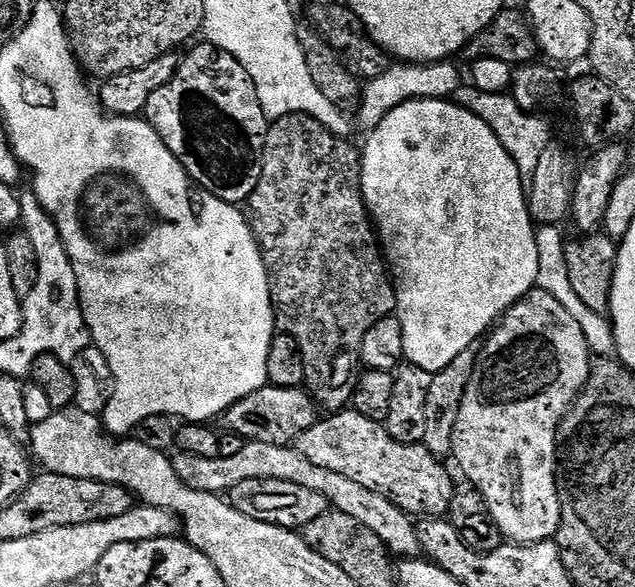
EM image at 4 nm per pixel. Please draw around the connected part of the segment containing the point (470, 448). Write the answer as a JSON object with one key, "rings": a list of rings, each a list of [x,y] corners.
{"rings":[[[533,291],[527,297],[521,299],[521,301],[516,302],[504,314],[502,324],[487,338],[487,341],[488,358],[485,359],[484,365],[482,361],[482,364],[479,366],[478,380],[475,383],[474,391],[470,392],[465,398],[461,405],[461,413],[456,420],[452,453],[454,454],[454,458],[456,457],[457,463],[464,468],[465,475],[473,481],[469,482],[475,486],[480,495],[487,501],[490,515],[494,515],[494,523],[500,528],[501,533],[504,534],[509,542],[517,545],[533,545],[539,541],[550,541],[559,534],[560,526],[566,512],[565,506],[560,506],[560,497],[562,501],[562,485],[558,480],[558,438],[561,436],[564,418],[567,417],[568,410],[575,405],[576,398],[584,392],[588,381],[592,378],[594,354],[587,343],[587,337],[583,333],[583,328],[578,319],[554,295],[545,291]]]}

